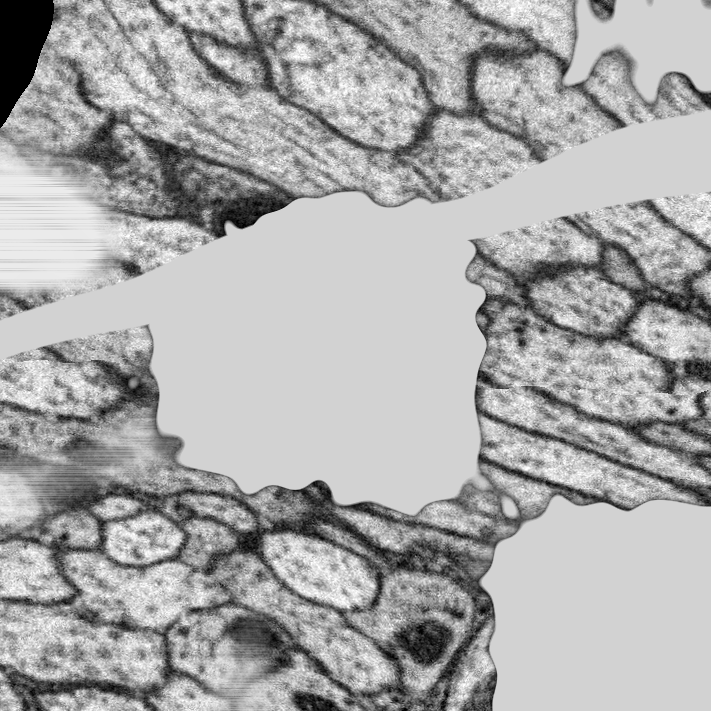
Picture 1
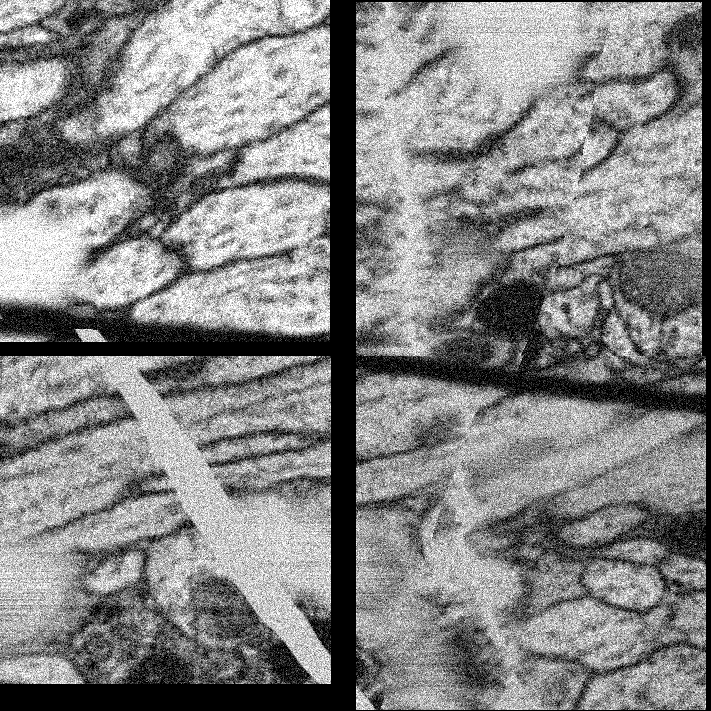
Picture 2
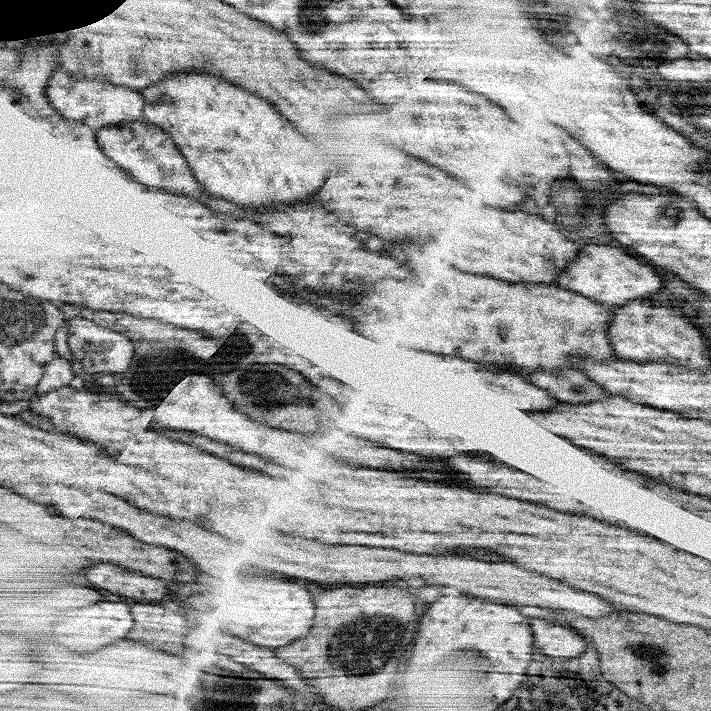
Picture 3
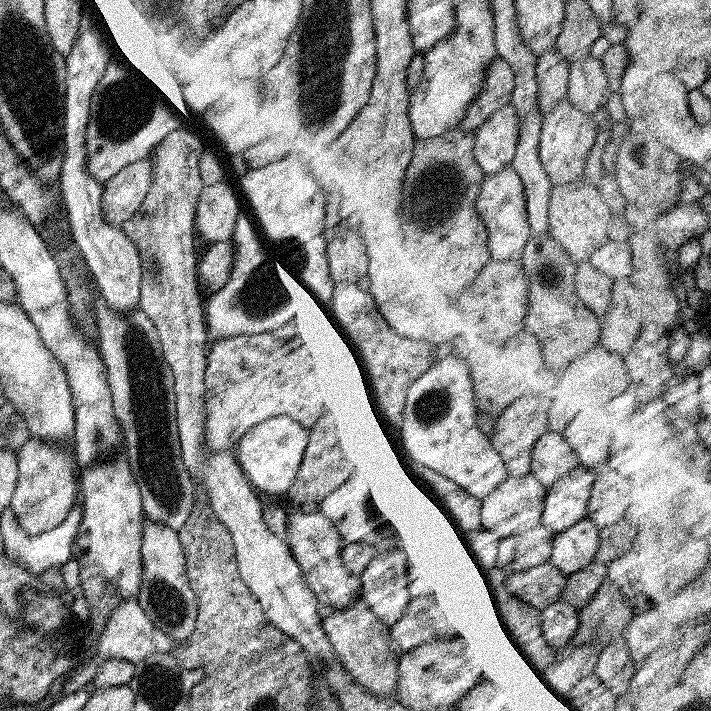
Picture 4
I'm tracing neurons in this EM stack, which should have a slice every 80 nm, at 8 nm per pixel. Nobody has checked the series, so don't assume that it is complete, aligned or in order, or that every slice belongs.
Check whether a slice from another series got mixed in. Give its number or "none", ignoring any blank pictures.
4

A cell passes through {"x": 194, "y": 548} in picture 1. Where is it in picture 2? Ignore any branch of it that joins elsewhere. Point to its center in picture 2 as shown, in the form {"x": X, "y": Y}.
{"x": 548, "y": 584}

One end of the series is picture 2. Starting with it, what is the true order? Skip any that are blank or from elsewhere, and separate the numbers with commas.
2, 3, 1

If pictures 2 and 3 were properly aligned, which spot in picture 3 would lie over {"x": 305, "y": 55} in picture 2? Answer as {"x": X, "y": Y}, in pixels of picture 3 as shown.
{"x": 413, "y": 99}

